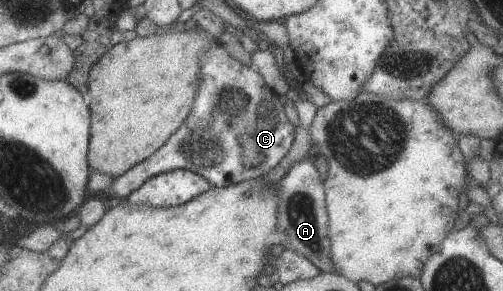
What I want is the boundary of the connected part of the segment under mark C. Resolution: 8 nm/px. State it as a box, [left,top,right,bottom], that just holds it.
[99,46,295,199]

